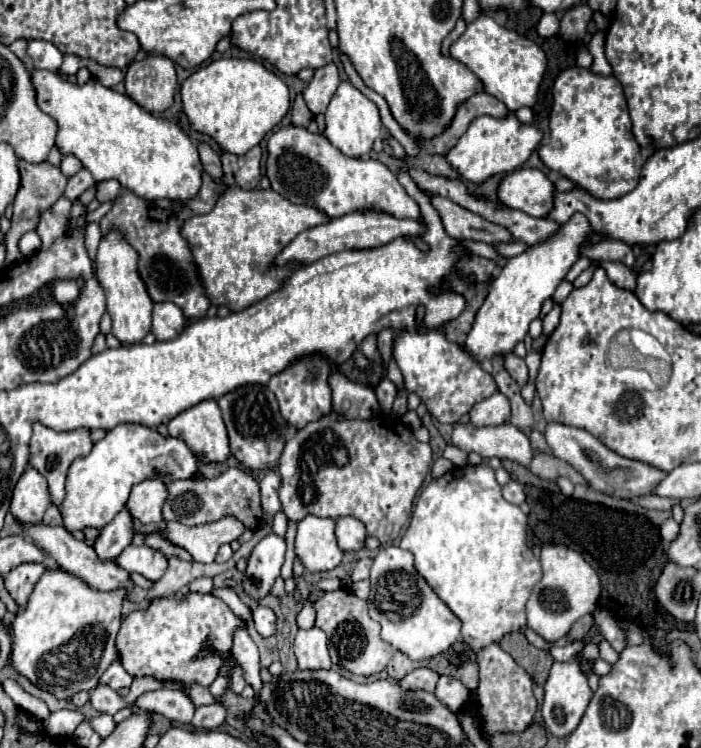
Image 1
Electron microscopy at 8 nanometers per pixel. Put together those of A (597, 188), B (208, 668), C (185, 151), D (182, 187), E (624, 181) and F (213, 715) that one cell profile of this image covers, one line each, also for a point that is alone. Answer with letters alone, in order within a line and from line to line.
A E
B
C D
F

